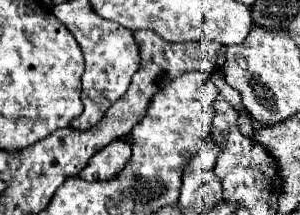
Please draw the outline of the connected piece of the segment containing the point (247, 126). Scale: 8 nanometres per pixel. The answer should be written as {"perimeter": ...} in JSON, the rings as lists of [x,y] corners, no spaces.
{"perimeter":[[[241,109],[239,111],[239,131],[243,133],[243,135],[253,135],[255,133],[255,129],[253,129],[253,125],[251,125],[251,117],[247,115],[247,109]]]}

